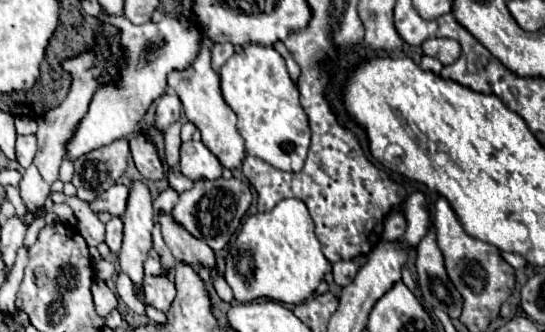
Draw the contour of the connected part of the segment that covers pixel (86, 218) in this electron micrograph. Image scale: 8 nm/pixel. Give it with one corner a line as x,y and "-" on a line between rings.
52,193
52,199
54,203
66,203
72,207
76,219
80,221
80,235
84,237
84,241
90,245
90,247
96,247
104,241
104,235
106,235
106,225
100,223
100,219
90,211
88,203
78,199
78,197
66,197
62,193

